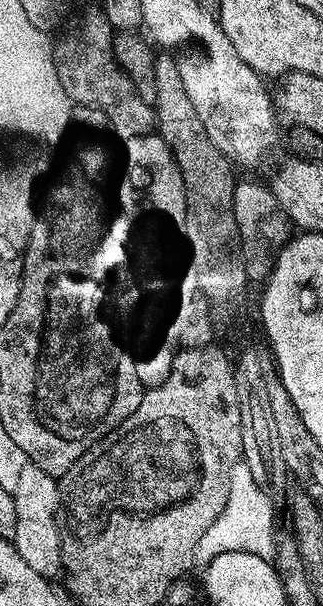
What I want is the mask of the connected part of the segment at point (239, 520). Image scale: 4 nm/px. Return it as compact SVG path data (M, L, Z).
M238 463L232 468L232 474L228 477L228 498L222 515L202 535L202 539L196 548L196 561L207 563L212 561L219 553L230 551L246 551L259 557L276 559L281 553L290 559L296 557L295 540L288 539L280 545L280 533L276 530L276 509L272 501L267 497L265 490L256 484L247 464Z

